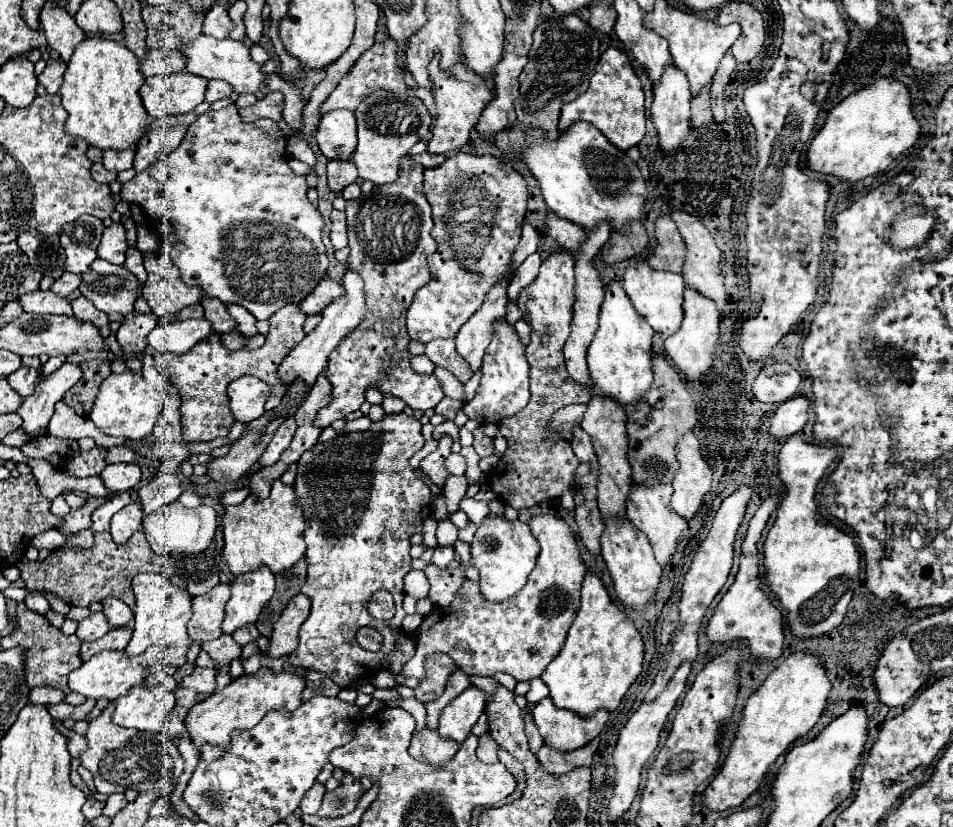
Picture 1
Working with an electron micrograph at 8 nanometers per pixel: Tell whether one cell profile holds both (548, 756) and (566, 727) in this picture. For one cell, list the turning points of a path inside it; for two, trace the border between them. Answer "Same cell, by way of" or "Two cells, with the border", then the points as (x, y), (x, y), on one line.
Two cells, with the border (544, 743), (558, 751), (577, 751), (579, 748), (585, 747), (585, 744), (589, 744), (591, 740), (599, 737)

